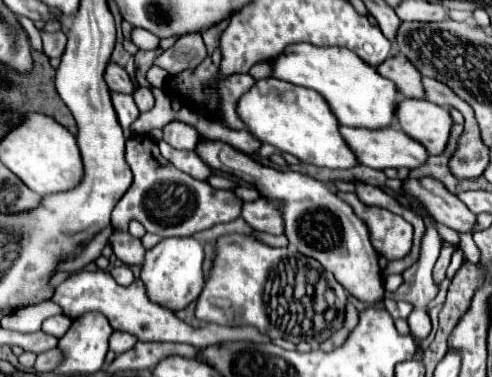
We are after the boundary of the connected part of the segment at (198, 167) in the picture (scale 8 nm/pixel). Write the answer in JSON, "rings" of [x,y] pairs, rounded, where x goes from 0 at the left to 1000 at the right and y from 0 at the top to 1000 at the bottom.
{"rings":[[[323,374],[323,395],[327,411],[335,422],[343,422],[348,432],[356,432],[364,448],[372,448],[380,464],[396,469],[396,475],[413,475],[421,480],[421,469],[433,459],[433,448],[425,448],[396,401],[364,401],[364,395],[348,395],[348,385],[339,385],[335,374]]]}

